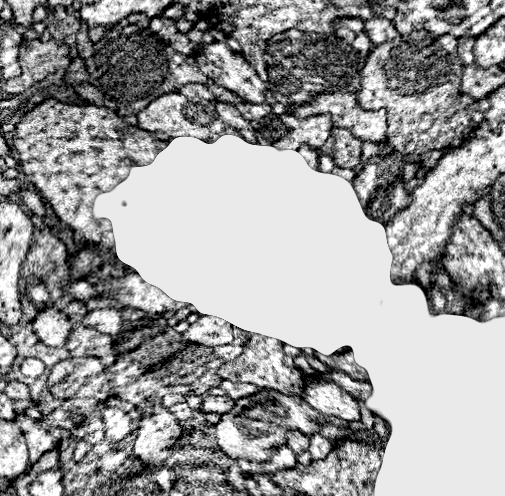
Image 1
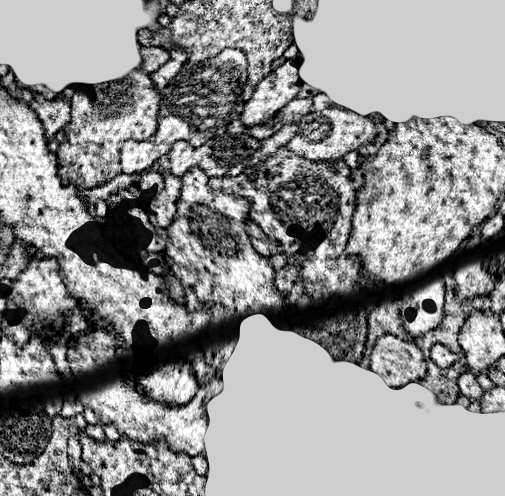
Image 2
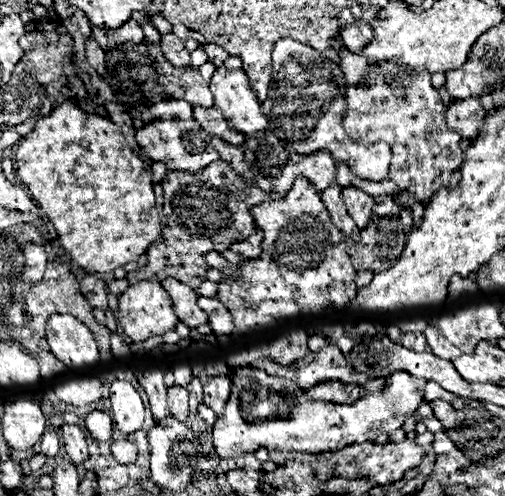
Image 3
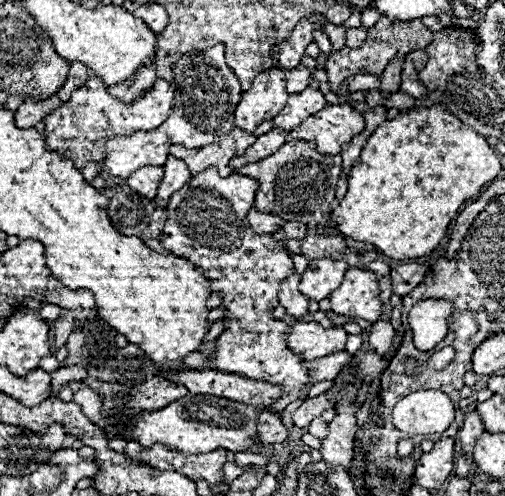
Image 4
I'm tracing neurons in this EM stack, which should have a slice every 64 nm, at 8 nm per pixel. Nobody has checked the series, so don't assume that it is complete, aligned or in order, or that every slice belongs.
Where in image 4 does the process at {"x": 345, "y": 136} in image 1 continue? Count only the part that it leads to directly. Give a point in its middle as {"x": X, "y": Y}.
{"x": 147, "y": 180}

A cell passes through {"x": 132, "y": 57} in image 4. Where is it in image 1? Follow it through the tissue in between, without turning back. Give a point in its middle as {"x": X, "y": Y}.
{"x": 468, "y": 6}

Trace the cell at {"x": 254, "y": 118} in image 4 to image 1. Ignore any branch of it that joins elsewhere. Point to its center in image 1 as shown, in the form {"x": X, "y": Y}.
{"x": 230, "y": 72}

